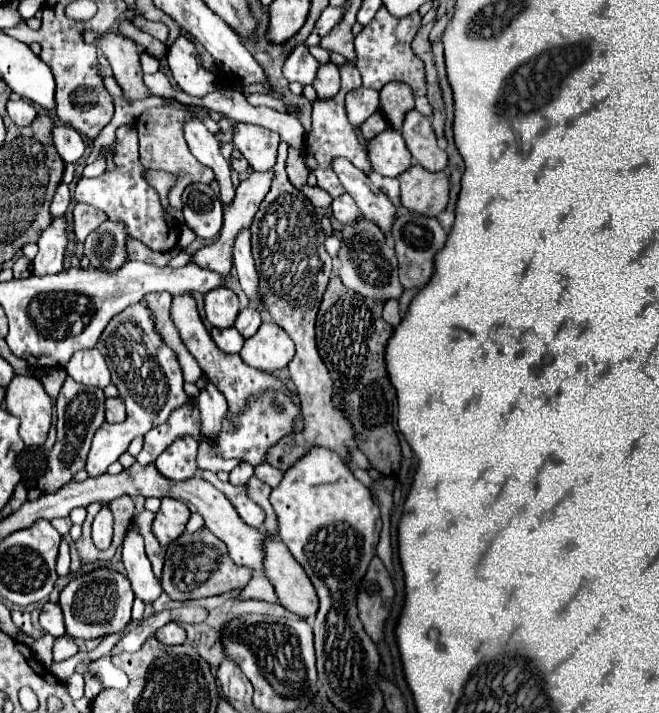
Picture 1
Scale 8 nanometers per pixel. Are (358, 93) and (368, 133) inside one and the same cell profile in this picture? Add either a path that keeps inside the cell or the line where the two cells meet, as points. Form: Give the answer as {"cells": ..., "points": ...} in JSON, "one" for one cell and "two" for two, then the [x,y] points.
{"cells":"two","points":[[359,127],[369,116],[372,116],[379,110]]}

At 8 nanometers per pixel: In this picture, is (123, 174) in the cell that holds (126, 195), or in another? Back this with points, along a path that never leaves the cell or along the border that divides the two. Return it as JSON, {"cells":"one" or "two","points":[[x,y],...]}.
{"cells":"one","points":[[123,185]]}

